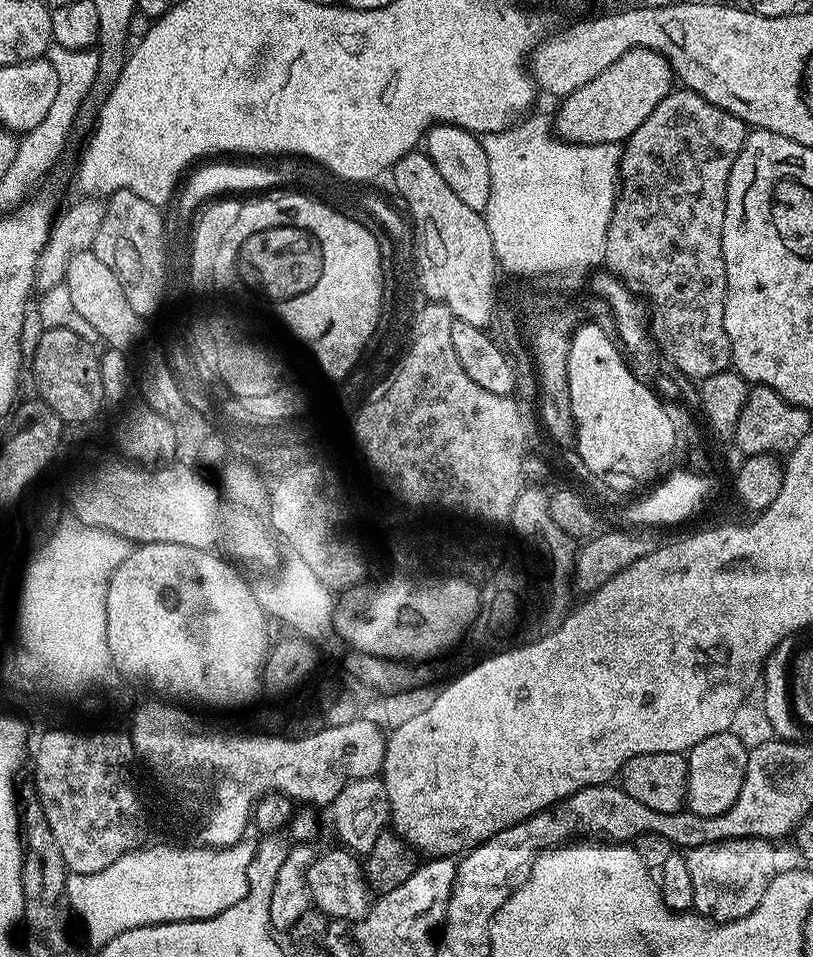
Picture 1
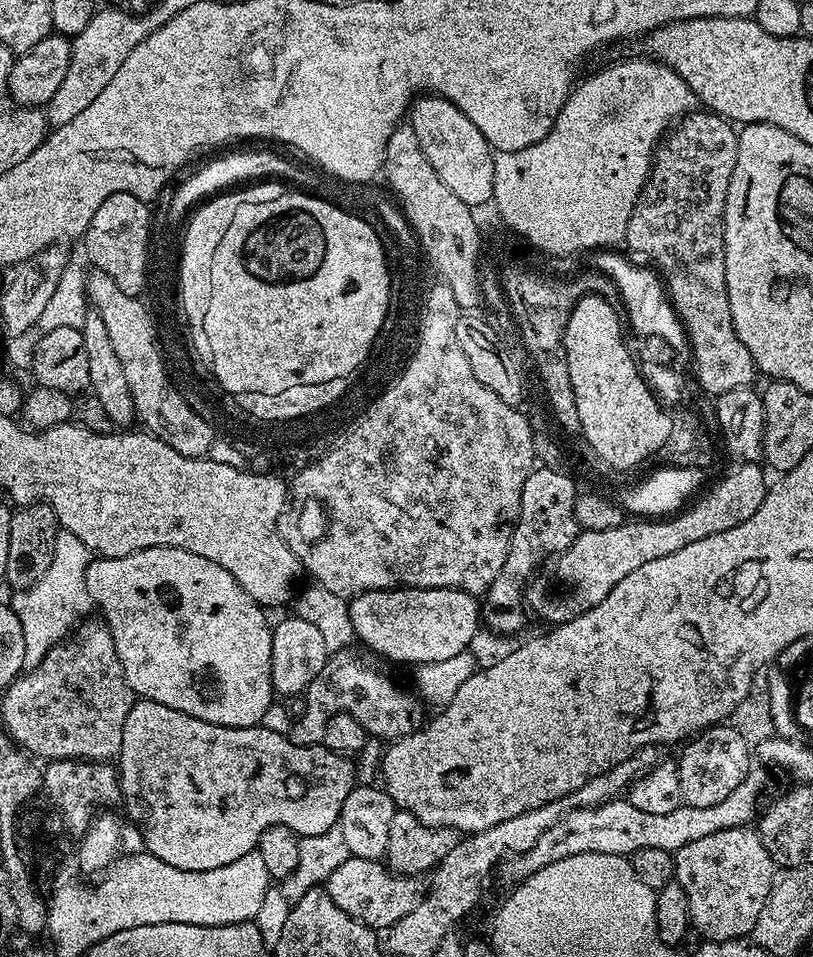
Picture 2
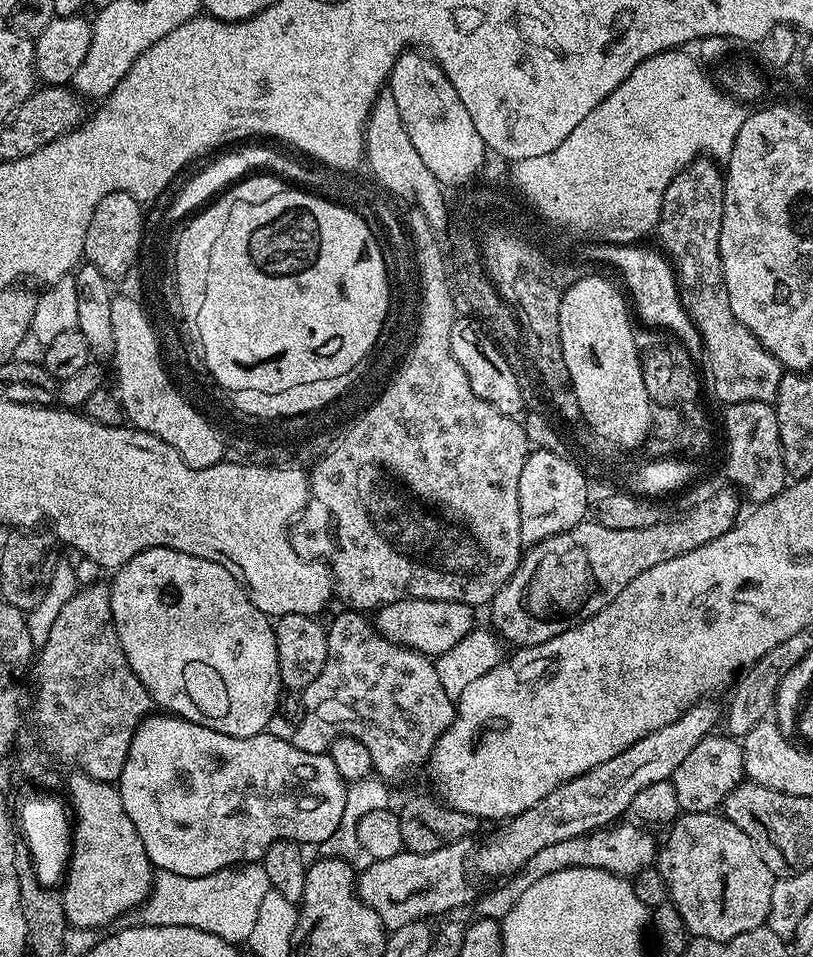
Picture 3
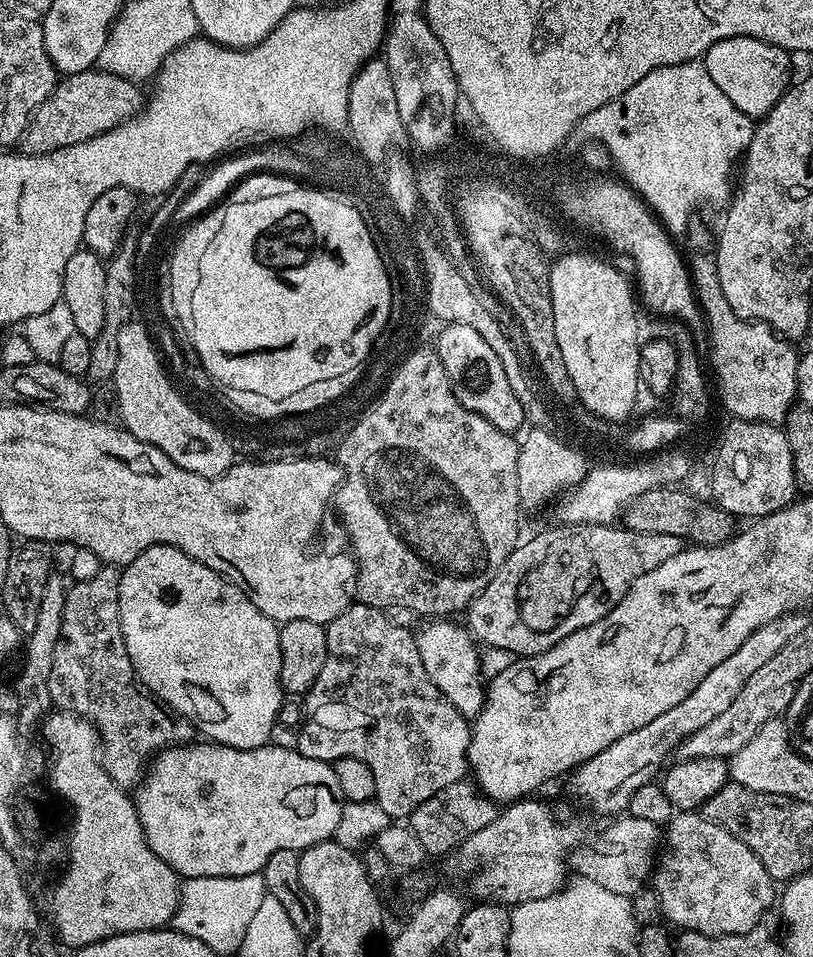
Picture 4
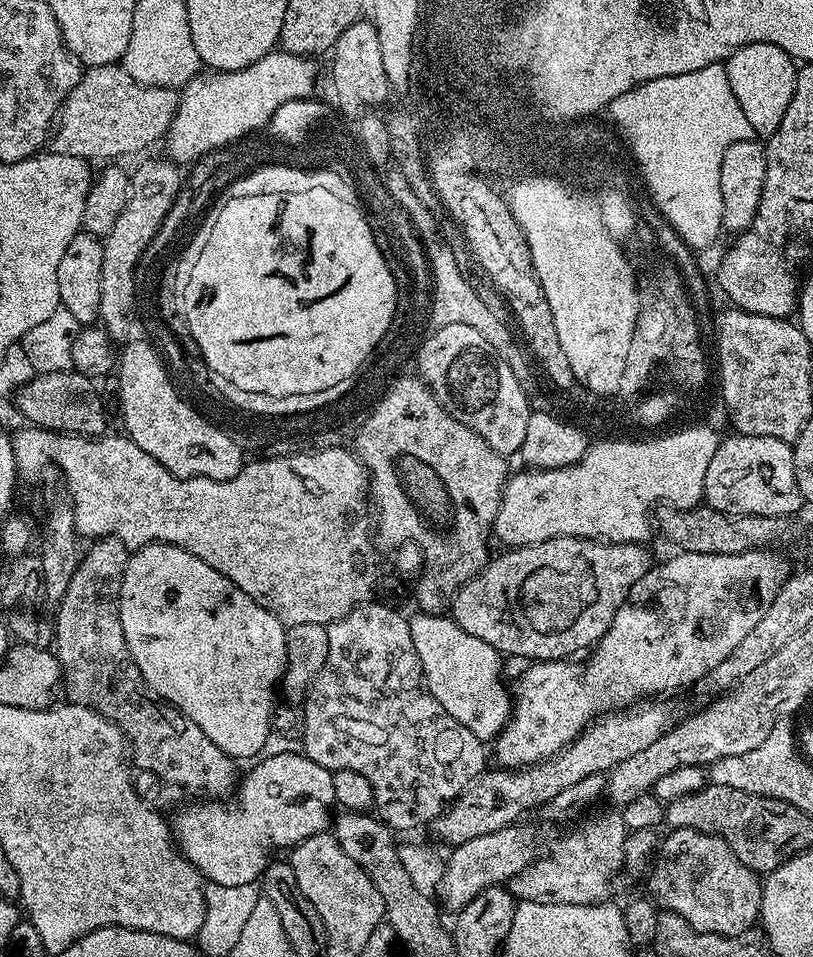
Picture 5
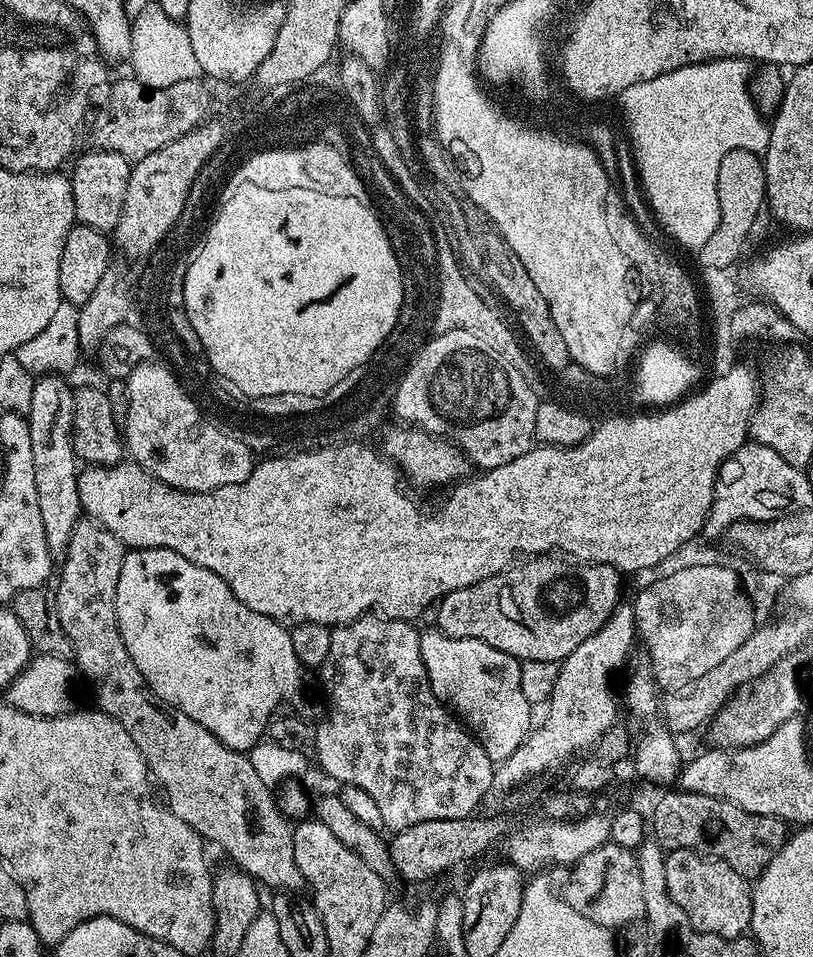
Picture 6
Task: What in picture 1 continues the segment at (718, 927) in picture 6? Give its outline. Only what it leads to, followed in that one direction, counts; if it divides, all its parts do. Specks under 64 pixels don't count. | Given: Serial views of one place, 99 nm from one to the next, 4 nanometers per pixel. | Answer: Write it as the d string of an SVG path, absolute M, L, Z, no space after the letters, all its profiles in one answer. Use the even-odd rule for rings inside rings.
M742 838L703 844L687 849L690 878L694 882L692 908L708 920L725 924L738 918L746 918L766 894L766 886L776 876L776 852L773 841Z

